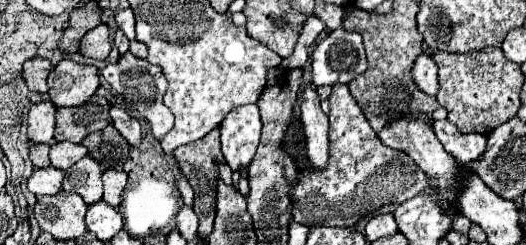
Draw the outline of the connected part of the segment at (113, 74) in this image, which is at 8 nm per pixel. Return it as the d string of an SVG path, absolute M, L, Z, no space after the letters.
M126 53L122 55L116 63L108 65L102 69L102 75L104 79L110 83L110 87L122 95L122 99L132 105L148 123L150 123L150 129L152 129L152 135L160 141L164 139L164 135L174 127L174 115L172 111L164 105L164 95L166 95L166 89L168 89L168 83L164 79L164 73L158 65L152 65L148 63L148 59L140 59L140 57L134 57L132 53Z

